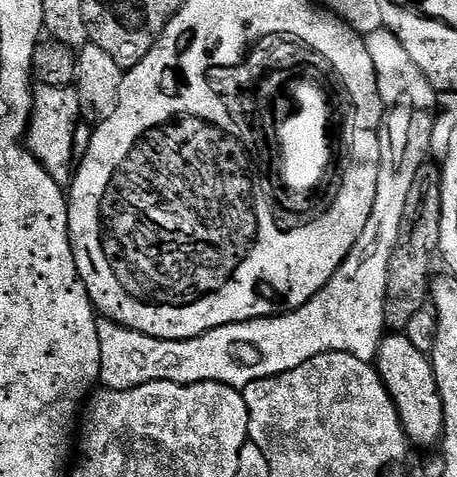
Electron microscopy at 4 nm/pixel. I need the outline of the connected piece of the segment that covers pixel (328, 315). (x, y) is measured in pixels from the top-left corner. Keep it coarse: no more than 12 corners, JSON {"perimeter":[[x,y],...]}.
{"perimeter":[[365,36],[388,140],[368,225],[299,311],[157,339],[99,318],[100,383],[247,387],[374,363],[439,92]]}

